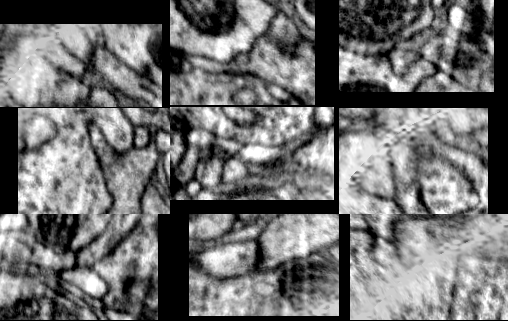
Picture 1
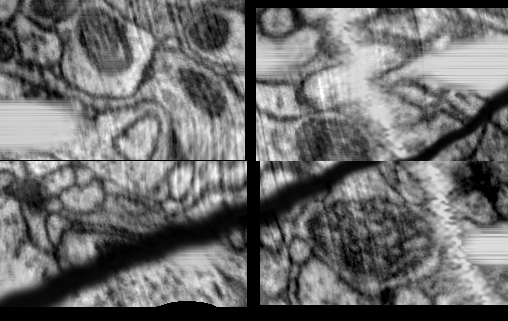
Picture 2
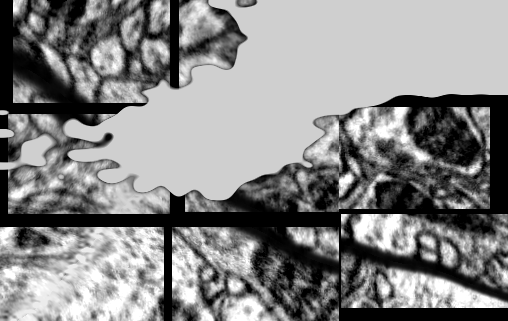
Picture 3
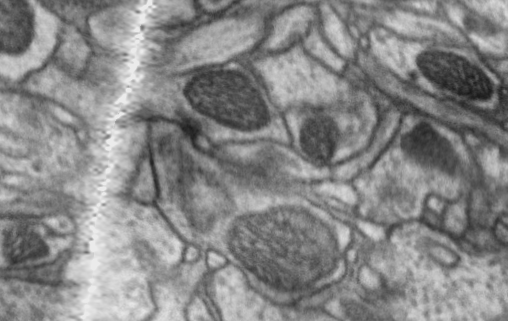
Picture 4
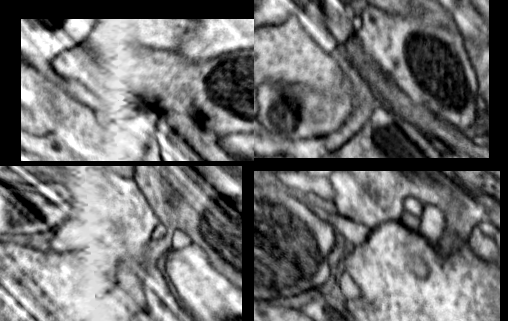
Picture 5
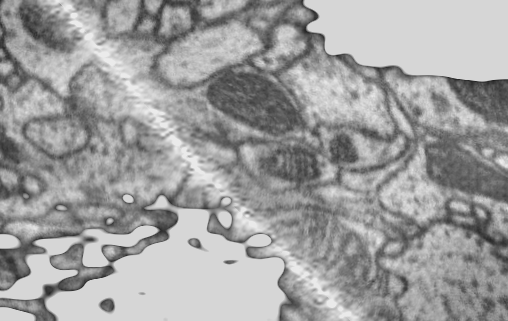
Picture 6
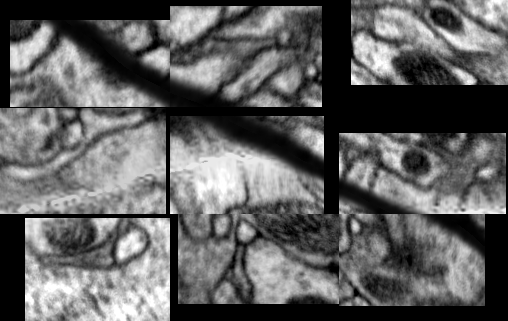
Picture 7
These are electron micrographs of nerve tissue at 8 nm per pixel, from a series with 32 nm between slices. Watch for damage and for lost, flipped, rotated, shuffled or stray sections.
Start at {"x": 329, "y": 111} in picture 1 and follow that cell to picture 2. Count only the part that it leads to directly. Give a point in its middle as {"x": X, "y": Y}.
{"x": 181, "y": 181}

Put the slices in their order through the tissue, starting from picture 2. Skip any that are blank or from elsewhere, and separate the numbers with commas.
2, 7, 1, 4, 5, 3, 6

